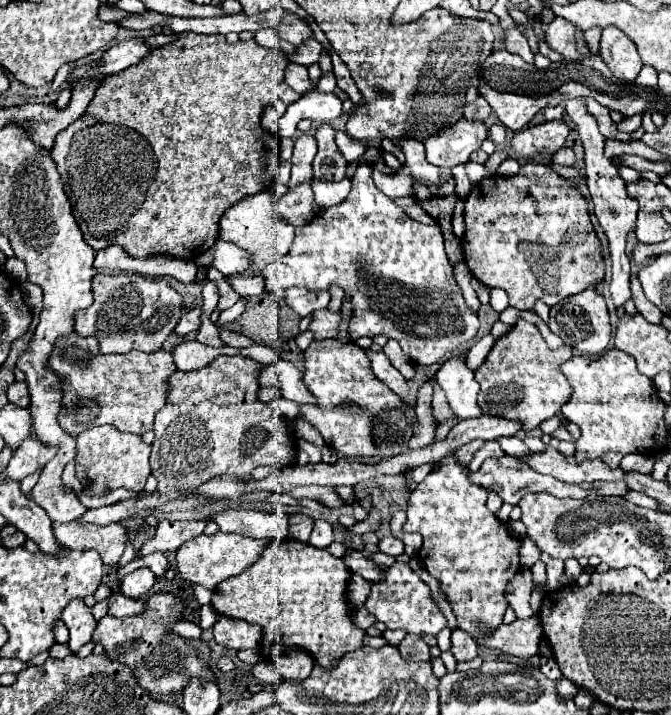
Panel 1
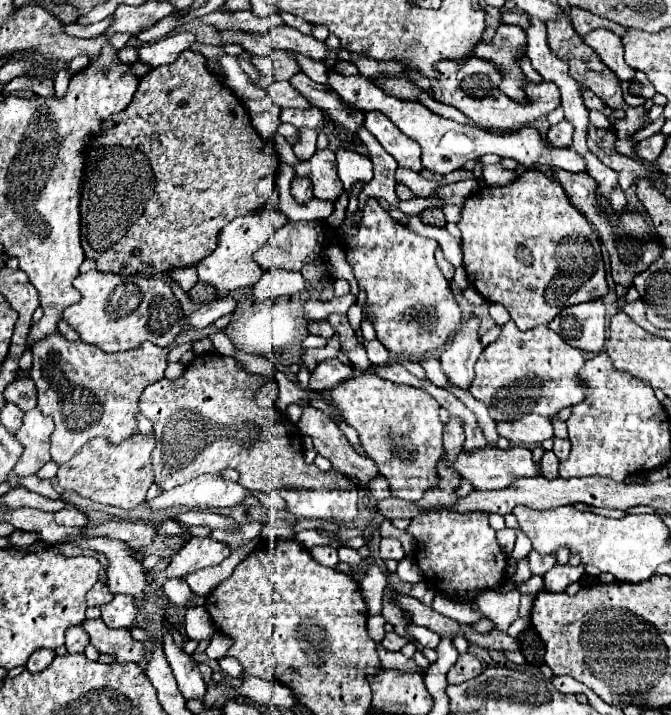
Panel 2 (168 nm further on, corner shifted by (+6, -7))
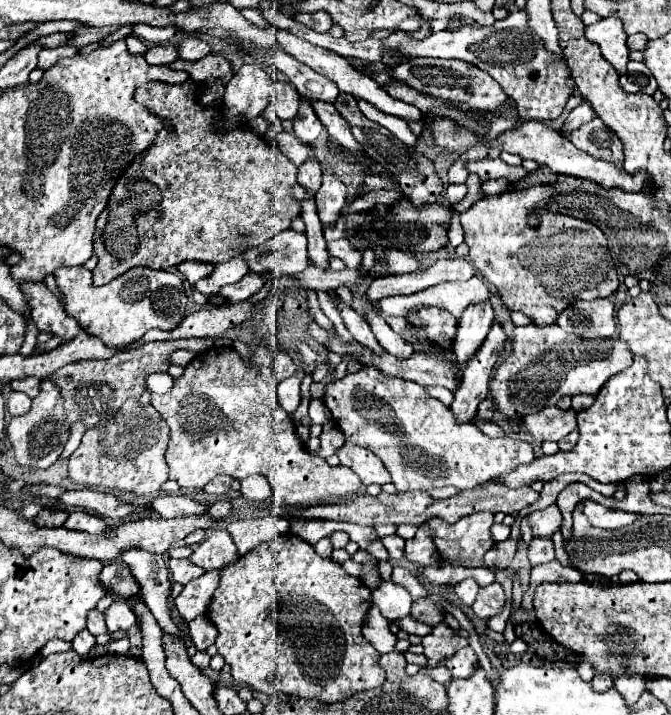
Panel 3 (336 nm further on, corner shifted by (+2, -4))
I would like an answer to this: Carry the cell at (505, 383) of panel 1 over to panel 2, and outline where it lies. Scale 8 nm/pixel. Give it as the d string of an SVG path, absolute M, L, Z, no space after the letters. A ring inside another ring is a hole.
M510 320L502 326L500 338L480 354L470 392L488 406L494 420L520 420L520 416L526 416L528 412L554 416L562 408L580 404L586 398L578 378L586 360L586 352L566 344L548 326L542 324L522 332Z

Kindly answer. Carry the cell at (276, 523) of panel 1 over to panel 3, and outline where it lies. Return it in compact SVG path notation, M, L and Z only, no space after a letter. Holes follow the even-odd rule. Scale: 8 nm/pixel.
M162 495L152 501L154 511L160 517L190 517L190 515L200 515L206 511L206 507L190 497L184 495Z

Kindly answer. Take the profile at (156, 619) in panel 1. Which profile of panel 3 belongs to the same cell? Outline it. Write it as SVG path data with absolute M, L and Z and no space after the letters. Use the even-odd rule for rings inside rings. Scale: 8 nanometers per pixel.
M92 609L92 611L88 613L88 625L86 625L86 629L88 629L94 637L98 637L98 635L108 635L108 627L106 627L106 623L104 623L104 615L102 615L98 609Z

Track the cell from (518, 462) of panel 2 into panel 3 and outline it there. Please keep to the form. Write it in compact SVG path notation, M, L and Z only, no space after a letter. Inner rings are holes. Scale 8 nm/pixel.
M362 367L358 373L326 383L322 401L346 435L346 441L362 445L382 459L396 491L430 491L448 485L460 491L474 489L498 475L512 473L518 465L534 461L530 443L512 437L492 439L472 423L456 423L452 411L442 401L430 397L422 385L386 377L376 367Z

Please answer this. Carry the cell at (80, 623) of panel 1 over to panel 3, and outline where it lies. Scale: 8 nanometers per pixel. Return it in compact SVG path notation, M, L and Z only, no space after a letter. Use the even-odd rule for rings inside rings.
M82 629L82 631L74 637L74 641L72 641L72 649L74 649L78 655L88 655L88 651L90 651L94 645L96 645L96 639L94 639L94 635L90 635L86 629Z

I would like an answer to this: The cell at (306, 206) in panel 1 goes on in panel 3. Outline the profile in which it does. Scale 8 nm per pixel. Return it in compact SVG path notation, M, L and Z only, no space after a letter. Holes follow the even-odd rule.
M308 159L306 163L302 163L298 167L298 183L310 193L316 193L320 189L320 185L322 185L322 169L320 169L318 159Z

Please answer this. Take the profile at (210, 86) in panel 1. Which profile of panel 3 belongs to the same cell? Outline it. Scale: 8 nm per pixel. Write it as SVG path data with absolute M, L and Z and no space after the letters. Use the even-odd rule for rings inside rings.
M188 79L180 85L172 85L172 83L164 83L164 81L150 81L150 83L144 83L136 89L134 93L134 99L144 105L150 113L154 113L156 117L160 117L162 121L168 121L170 125L166 125L162 129L160 135L156 135L156 139L152 141L152 145L140 153L126 169L124 173L116 179L114 183L114 189L110 193L110 199L108 199L108 205L106 209L100 213L98 221L96 221L96 231L94 231L94 253L98 255L98 265L96 269L92 271L94 275L94 285L106 285L110 283L114 277L126 273L128 269L132 267L150 267L150 269L172 269L184 261L202 261L202 263L222 263L222 261L228 261L232 257L232 253L240 251L240 249L248 249L248 247L254 247L254 245L260 245L264 241L268 241L270 237L274 237L276 233L284 231L290 227L292 219L300 213L300 205L292 199L290 195L290 187L296 183L296 173L298 169L288 161L288 157L278 151L276 145L268 145L260 135L256 135L246 123L240 123L238 127L226 131L220 127L220 121L224 119L224 109L222 105L214 105L214 107L206 107L200 103L200 89L204 87L204 83L198 83L194 79ZM240 235L250 235L244 243L240 241Z

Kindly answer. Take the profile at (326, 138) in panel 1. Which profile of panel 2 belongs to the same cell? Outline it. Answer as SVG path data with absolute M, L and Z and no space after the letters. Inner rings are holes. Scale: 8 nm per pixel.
M318 150L312 160L298 163L294 166L296 176L308 176L314 184L314 198L336 202L342 194L342 182L336 174L336 156L334 152Z

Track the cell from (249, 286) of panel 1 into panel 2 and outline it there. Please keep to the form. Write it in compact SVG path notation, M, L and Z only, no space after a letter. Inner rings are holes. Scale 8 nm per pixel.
M264 272L260 282L252 288L254 300L268 300L278 296L290 296L304 292L308 282L300 272Z

